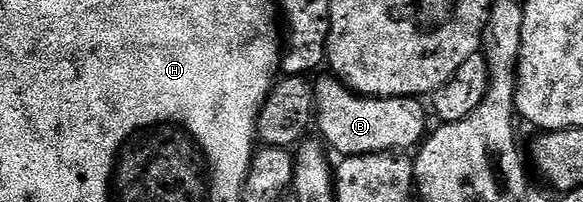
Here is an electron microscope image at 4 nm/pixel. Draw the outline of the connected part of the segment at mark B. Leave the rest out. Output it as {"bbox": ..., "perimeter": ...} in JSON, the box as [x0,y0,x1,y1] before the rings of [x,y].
{"bbox":[313,74,427,158],"perimeter":[[[326,74],[326,76],[323,77],[321,81],[319,82],[316,81],[316,83],[313,84],[313,94],[315,97],[316,131],[318,130],[321,131],[321,133],[319,133],[320,139],[324,141],[324,143],[328,145],[330,149],[332,149],[331,147],[333,147],[334,150],[338,152],[339,154],[338,157],[344,158],[346,156],[370,156],[371,154],[375,154],[376,152],[387,152],[390,154],[397,154],[397,153],[400,153],[402,150],[409,150],[405,148],[414,147],[413,149],[416,149],[418,145],[420,145],[422,141],[426,139],[427,127],[425,128],[425,112],[427,116],[427,108],[426,108],[426,105],[425,105],[425,108],[423,105],[421,105],[424,103],[422,103],[420,99],[410,98],[407,96],[393,96],[391,97],[390,100],[388,100],[387,98],[383,98],[382,96],[378,96],[376,98],[370,98],[368,96],[359,96],[350,92],[349,89],[344,87],[341,81],[338,80],[337,77],[332,74]]]}

